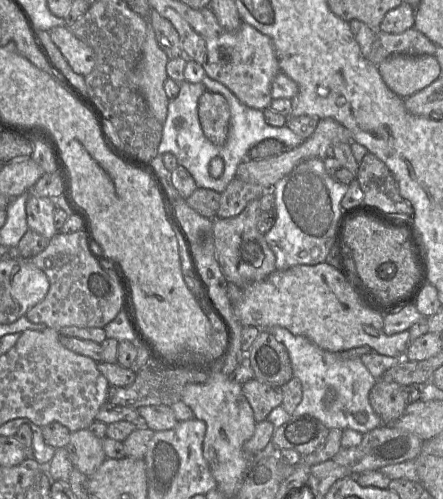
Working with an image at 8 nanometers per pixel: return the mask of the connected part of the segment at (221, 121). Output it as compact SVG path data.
M206 90L198 100L198 117L205 137L214 145L223 145L230 119L230 109L225 98Z

